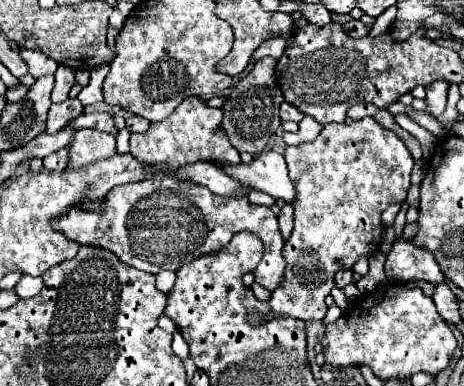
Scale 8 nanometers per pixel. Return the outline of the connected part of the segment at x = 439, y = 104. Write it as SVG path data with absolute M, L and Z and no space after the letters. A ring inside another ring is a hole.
M436 81L436 83L430 83L426 87L426 111L432 113L434 117L438 117L440 113L444 113L446 109L446 95L448 95L448 83L444 81Z

